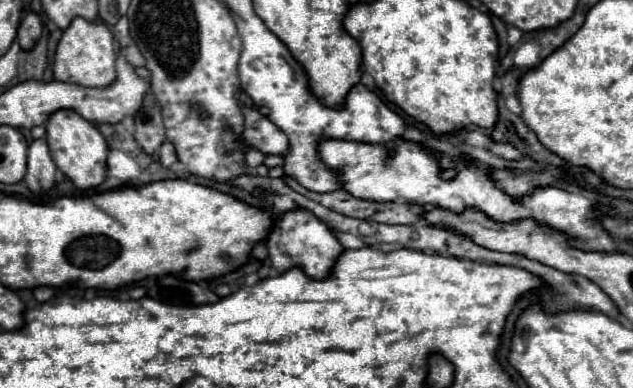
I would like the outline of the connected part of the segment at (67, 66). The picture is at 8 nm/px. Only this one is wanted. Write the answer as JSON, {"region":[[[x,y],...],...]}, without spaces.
{"region":[[[74,18],[72,24],[64,30],[56,56],[54,56],[54,80],[78,84],[84,88],[106,88],[116,80],[114,72],[114,38],[106,24],[102,22],[86,22],[84,18]]]}

